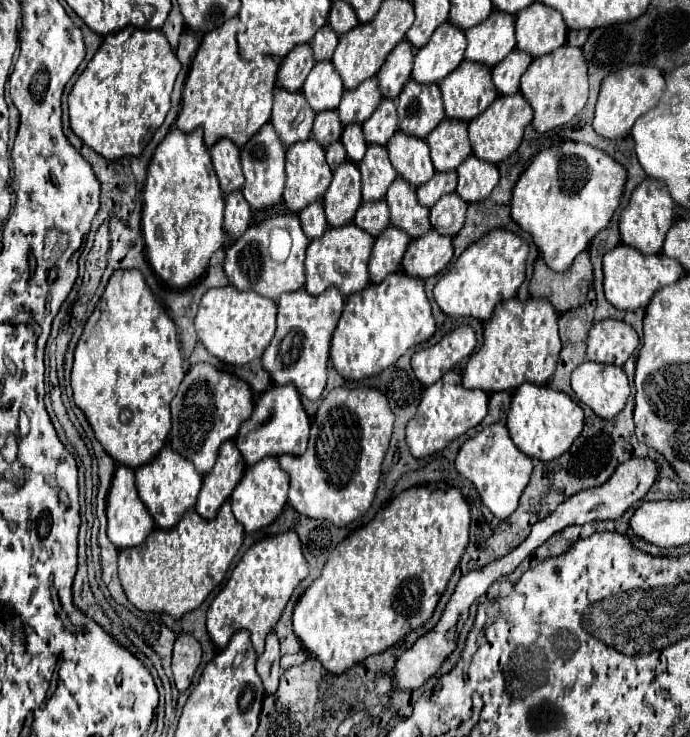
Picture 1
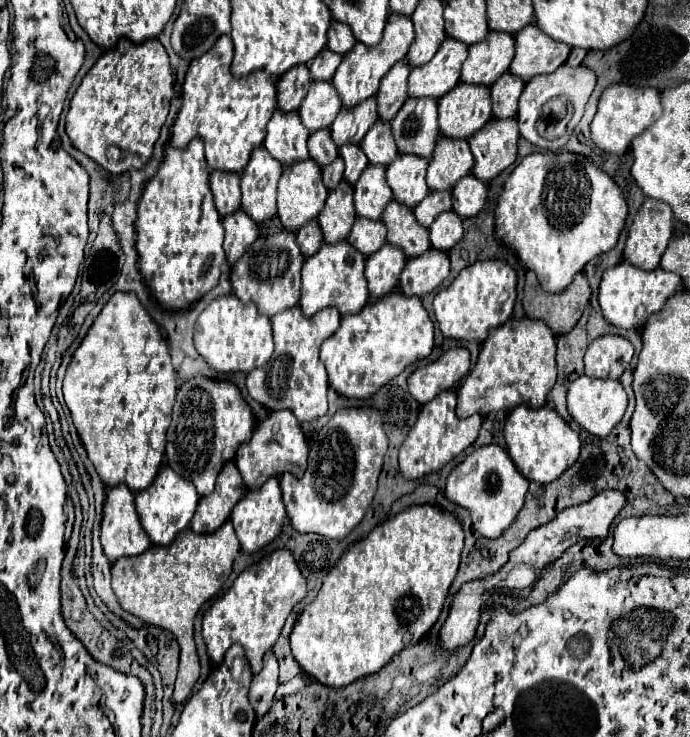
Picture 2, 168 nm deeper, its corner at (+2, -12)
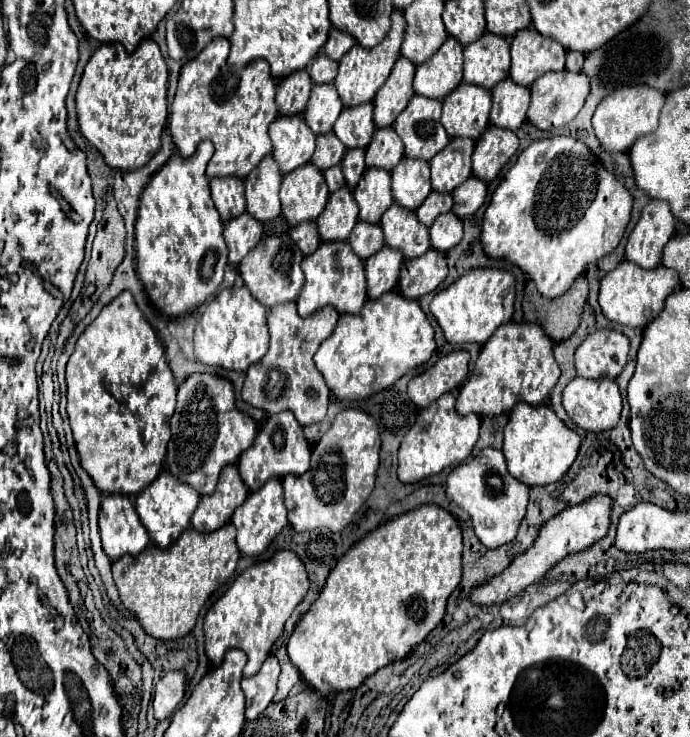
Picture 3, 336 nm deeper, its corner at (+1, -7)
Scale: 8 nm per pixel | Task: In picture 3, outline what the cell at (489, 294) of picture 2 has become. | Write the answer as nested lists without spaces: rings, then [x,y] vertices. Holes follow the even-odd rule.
[[[472,269],[452,287],[442,289],[430,305],[432,315],[444,331],[448,343],[486,343],[490,335],[512,319],[516,297],[516,279],[504,269]]]

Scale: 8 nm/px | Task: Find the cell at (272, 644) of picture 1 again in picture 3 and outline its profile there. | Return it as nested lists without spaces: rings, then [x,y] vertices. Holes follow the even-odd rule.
[[[274,655],[266,659],[266,663],[260,667],[260,671],[252,677],[242,679],[242,691],[246,695],[246,719],[258,719],[264,709],[272,703],[276,695],[276,683],[280,675],[280,665]]]

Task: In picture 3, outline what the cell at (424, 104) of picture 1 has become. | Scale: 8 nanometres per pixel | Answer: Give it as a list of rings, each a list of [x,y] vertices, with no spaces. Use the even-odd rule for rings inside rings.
[[[414,95],[408,107],[398,115],[394,129],[404,143],[404,155],[430,161],[450,139],[440,125],[442,101]]]

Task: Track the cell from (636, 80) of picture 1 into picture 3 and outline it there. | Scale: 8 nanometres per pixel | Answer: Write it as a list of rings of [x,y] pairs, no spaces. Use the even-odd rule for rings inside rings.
[[[650,85],[620,87],[620,89],[612,91],[612,95],[608,95],[596,107],[594,117],[592,117],[594,133],[596,133],[600,145],[606,151],[610,151],[610,153],[614,153],[614,151],[628,151],[638,137],[656,131],[658,115],[662,111],[662,107],[664,107],[664,93],[654,89],[654,87],[650,87]]]

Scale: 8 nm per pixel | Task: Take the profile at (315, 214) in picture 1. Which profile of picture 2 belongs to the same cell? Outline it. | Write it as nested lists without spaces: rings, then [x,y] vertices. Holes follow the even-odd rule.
[[[311,220],[311,222],[307,222],[305,226],[299,228],[299,232],[297,232],[297,244],[299,244],[301,254],[305,258],[313,256],[321,248],[323,234],[321,234],[321,228],[319,228],[317,220]]]

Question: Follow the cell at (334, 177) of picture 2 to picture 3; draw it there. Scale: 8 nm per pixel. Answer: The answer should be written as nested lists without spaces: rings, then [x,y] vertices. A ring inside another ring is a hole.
[[[336,165],[336,167],[326,169],[326,171],[324,171],[324,179],[326,179],[326,185],[328,185],[330,193],[332,193],[332,191],[336,191],[336,189],[340,189],[340,187],[344,187],[342,167],[340,167],[340,165]]]

